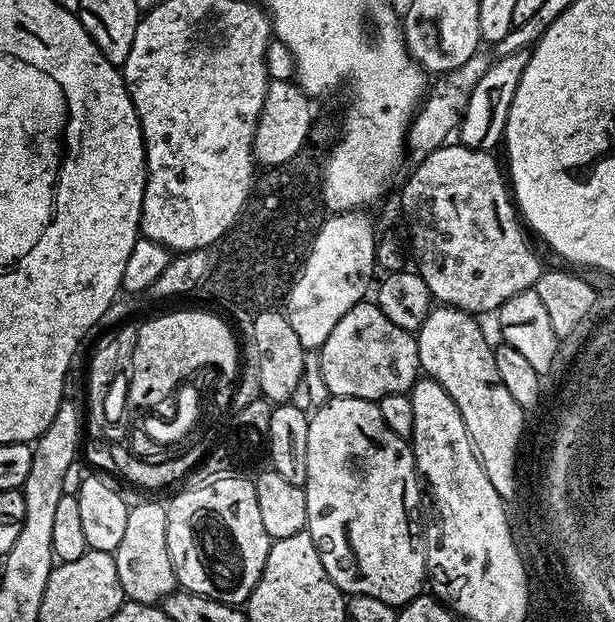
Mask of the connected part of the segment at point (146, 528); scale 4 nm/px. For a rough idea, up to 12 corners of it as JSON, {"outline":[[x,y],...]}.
{"outline":[[133,503],[115,550],[134,604],[159,605],[178,585],[163,503]]}

